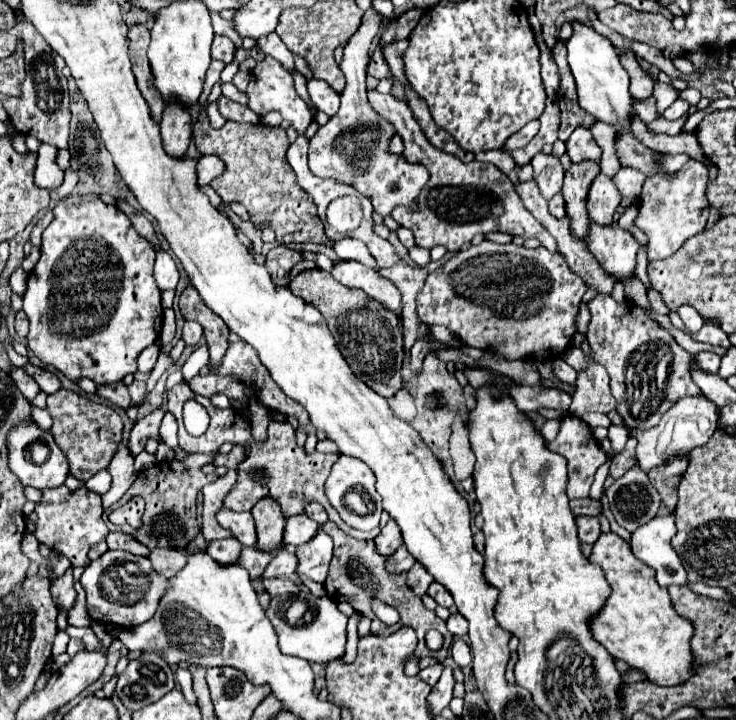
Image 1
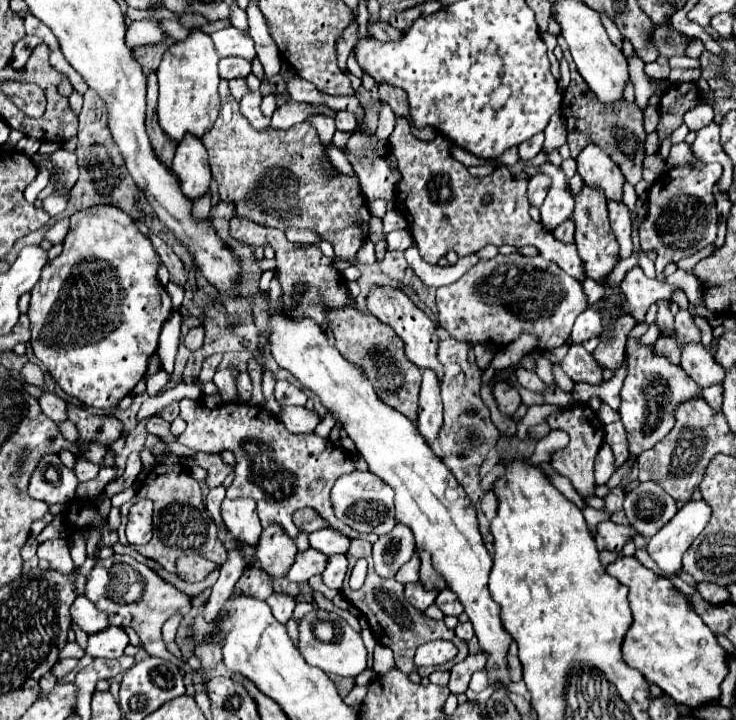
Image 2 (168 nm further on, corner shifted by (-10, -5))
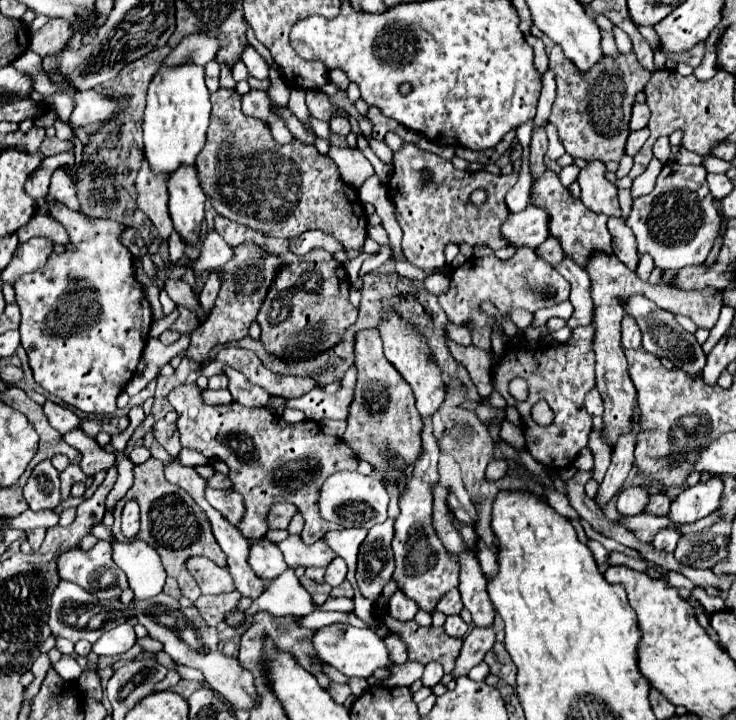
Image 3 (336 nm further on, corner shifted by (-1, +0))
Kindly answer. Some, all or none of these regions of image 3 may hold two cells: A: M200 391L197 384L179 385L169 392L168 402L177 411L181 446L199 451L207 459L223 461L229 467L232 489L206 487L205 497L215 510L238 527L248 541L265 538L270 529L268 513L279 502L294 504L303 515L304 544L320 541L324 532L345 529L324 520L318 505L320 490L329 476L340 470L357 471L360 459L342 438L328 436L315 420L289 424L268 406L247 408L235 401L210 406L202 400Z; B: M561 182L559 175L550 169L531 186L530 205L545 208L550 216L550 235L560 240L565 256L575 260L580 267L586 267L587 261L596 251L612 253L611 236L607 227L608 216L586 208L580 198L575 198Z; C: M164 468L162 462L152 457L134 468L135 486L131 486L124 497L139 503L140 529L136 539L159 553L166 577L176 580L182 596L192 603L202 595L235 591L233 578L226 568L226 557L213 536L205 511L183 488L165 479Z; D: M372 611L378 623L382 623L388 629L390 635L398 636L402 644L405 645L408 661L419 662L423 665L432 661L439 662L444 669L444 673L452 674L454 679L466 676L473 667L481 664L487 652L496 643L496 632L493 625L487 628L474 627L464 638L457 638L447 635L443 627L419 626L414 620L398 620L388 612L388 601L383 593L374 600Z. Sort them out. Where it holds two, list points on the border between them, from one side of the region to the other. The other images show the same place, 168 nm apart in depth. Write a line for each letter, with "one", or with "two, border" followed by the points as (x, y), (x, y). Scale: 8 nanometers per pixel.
A: two, border (232, 490), (236, 491), (243, 499), (243, 507), (245, 509), (238, 526)
B: one
C: two, border (225, 567), (204, 555), (193, 555), (185, 562), (186, 570), (202, 594)
D: two, border (462, 638), (461, 647), (453, 662), (450, 673)

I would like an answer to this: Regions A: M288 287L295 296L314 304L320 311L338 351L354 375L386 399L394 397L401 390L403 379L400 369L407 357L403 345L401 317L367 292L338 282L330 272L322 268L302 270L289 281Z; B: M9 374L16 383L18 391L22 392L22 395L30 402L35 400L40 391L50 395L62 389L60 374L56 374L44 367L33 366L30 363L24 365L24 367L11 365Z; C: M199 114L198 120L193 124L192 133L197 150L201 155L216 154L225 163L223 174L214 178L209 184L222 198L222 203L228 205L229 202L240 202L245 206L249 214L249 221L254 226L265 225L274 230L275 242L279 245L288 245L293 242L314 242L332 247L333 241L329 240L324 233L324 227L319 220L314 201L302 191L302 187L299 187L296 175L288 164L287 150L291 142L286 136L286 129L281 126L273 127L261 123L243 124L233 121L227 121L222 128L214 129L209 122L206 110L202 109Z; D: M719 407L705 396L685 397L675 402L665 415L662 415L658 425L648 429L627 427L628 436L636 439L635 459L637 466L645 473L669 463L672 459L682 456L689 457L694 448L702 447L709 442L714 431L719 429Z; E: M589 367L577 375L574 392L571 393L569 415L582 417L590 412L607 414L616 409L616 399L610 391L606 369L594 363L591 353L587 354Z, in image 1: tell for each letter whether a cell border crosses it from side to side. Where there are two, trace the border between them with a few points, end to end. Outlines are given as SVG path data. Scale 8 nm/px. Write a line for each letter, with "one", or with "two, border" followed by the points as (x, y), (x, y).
A: one
B: two, border (23, 367), (32, 379), (40, 390)
C: one
D: one
E: one

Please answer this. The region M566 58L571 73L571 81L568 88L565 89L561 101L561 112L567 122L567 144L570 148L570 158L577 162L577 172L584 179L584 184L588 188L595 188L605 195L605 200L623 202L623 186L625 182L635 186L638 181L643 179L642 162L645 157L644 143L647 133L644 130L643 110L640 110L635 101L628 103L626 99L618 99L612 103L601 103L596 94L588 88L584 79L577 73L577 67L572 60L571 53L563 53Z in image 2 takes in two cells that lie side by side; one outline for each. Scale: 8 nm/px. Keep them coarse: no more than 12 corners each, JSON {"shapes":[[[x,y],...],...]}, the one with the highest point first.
{"shapes":[[[563,53],[571,81],[561,101],[570,158],[602,149],[625,182],[643,179],[643,110],[601,103]],[[587,145],[575,161],[588,188],[623,202],[625,177],[600,147]]]}

